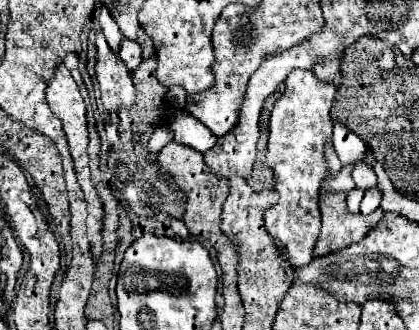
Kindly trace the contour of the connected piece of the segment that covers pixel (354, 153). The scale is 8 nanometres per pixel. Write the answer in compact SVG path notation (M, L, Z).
M333 119L333 147L343 165L363 159L363 155L367 151L367 145L351 129L347 129L343 123L339 123L335 119Z

